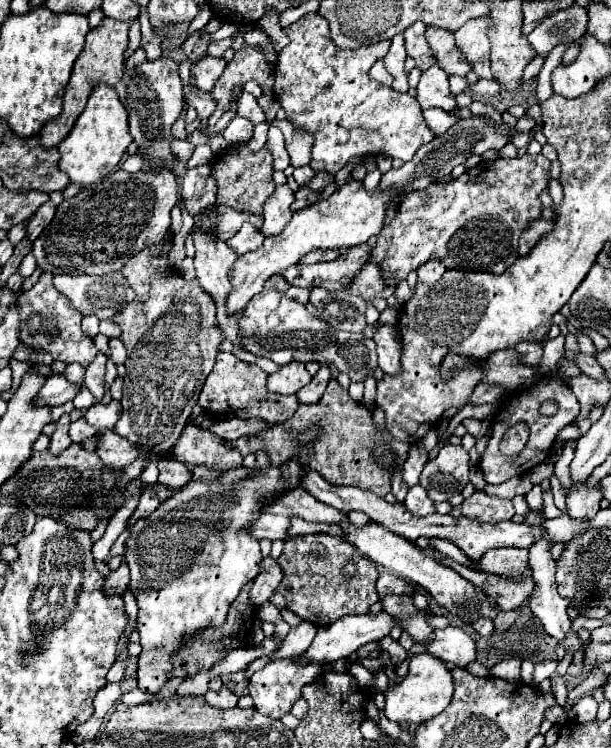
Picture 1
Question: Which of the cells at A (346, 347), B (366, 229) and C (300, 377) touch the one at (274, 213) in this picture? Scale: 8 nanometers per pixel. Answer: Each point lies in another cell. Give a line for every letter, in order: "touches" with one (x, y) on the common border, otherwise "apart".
A: apart
B: touches (283, 227)
C: apart

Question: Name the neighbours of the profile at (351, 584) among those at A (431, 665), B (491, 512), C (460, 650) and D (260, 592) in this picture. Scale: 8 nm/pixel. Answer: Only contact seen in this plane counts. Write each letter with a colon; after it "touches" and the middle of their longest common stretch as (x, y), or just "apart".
A: apart
B: apart
C: apart
D: touches (283, 574)

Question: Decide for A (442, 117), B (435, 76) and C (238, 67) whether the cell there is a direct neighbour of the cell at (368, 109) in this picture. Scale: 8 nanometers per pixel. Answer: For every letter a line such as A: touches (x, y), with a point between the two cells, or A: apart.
A: touches (427, 124)
B: touches (418, 102)
C: touches (274, 79)

